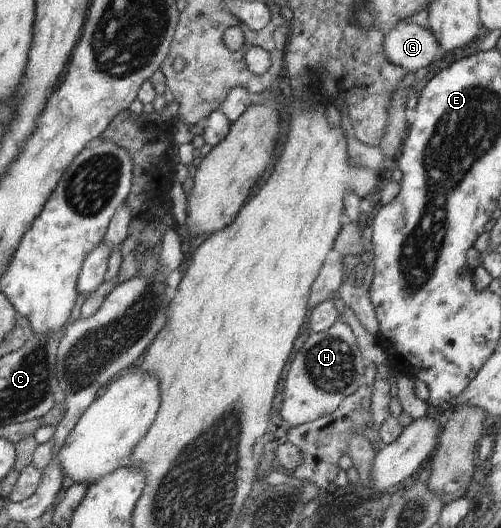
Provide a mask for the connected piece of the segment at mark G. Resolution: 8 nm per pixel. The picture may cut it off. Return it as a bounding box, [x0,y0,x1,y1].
[383,21,441,72]

